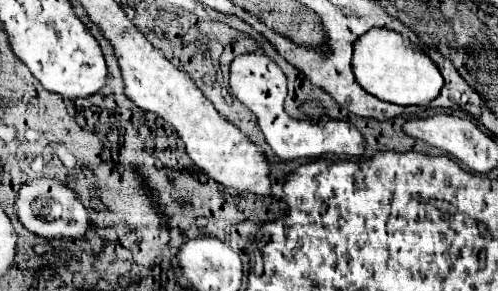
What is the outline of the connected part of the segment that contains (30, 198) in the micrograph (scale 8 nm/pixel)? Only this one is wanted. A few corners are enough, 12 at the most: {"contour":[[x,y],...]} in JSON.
{"contour":[[53,179],[25,183],[23,227],[45,239],[89,231],[77,193]]}

